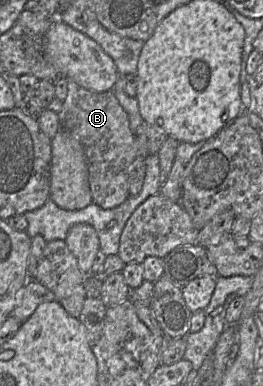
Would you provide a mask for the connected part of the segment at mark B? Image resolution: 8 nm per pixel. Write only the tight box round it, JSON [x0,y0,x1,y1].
[58,79,136,209]

